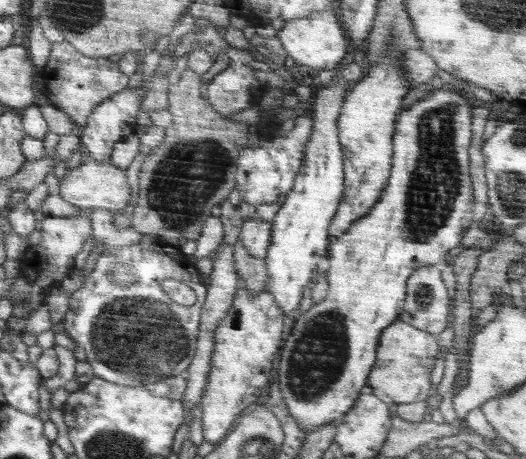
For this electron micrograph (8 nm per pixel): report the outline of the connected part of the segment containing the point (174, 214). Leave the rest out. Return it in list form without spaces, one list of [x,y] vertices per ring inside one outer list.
[[[185,69],[177,82],[168,88],[168,107],[172,116],[172,124],[164,128],[164,141],[147,155],[139,172],[139,196],[133,210],[133,227],[136,232],[145,235],[152,234],[163,240],[165,244],[177,245],[180,238],[197,241],[205,220],[213,216],[213,208],[217,204],[229,200],[233,192],[237,192],[237,159],[241,150],[250,145],[249,132],[254,127],[236,123],[221,116],[212,108],[211,102],[202,100],[200,76],[191,69]]]

